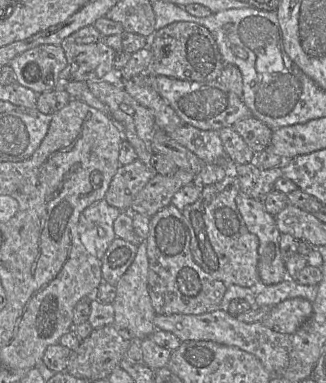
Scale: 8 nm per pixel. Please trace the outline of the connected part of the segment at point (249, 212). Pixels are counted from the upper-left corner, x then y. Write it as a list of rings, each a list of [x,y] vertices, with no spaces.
[[[241,194],[236,205],[247,229],[259,239],[257,270],[262,286],[274,285],[288,278],[280,252],[280,236],[276,218],[266,211],[261,200]]]

